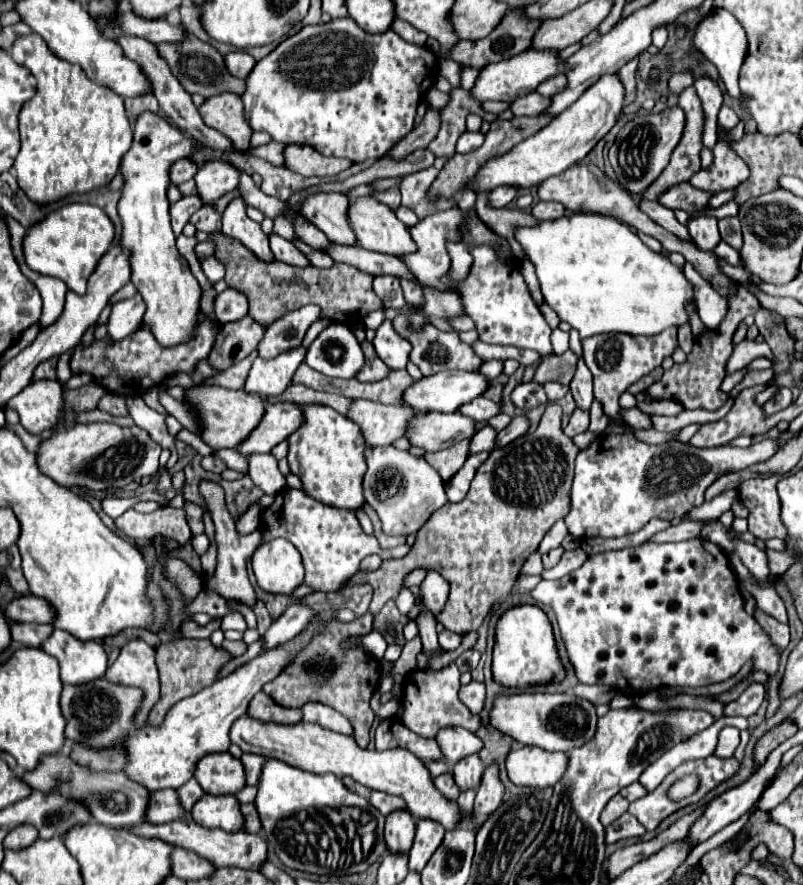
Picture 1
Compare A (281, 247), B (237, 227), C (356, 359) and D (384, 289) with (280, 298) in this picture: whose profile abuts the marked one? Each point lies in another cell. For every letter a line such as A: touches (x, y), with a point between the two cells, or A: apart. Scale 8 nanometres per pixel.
A: touches (292, 265)
B: touches (247, 248)
C: touches (340, 322)
D: touches (376, 293)

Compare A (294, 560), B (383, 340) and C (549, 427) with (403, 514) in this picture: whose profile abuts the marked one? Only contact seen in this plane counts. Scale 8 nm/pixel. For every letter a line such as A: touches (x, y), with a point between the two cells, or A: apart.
A: apart
B: apart
C: touches (431, 515)

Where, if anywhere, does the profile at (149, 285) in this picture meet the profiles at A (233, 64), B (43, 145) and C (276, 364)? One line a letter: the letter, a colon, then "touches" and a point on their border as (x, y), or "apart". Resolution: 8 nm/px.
A: apart
B: touches (129, 149)
C: apart

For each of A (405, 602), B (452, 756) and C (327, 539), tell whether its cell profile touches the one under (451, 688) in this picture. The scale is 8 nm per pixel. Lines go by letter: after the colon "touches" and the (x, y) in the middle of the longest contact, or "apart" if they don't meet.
A: apart
B: touches (455, 726)
C: apart

